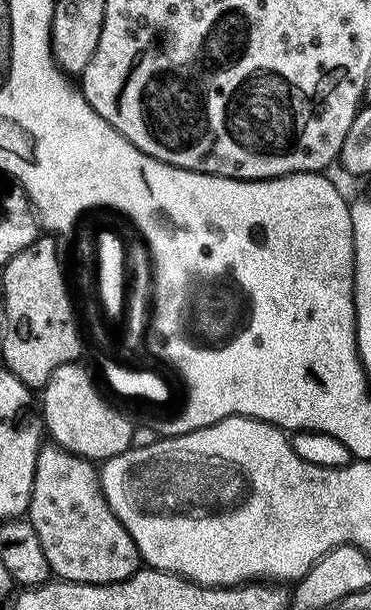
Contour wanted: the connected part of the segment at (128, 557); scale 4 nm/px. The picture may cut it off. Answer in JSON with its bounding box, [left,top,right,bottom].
[26,444,142,585]

